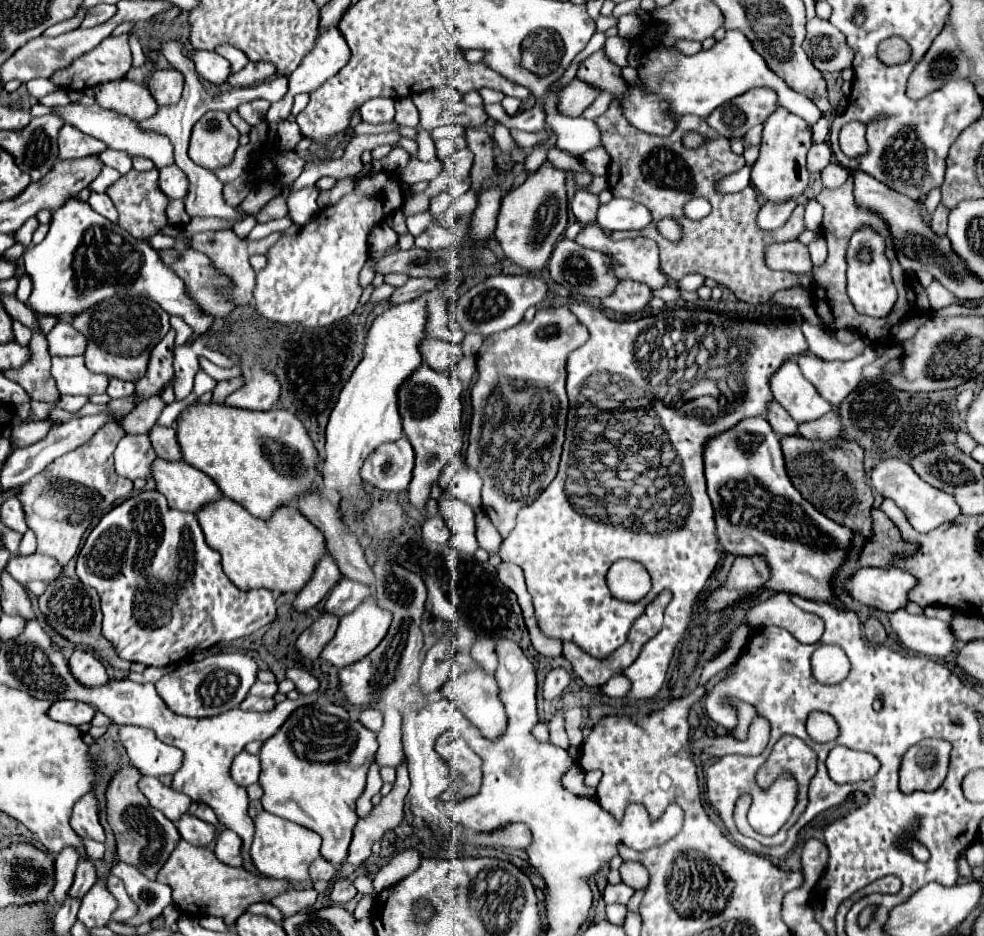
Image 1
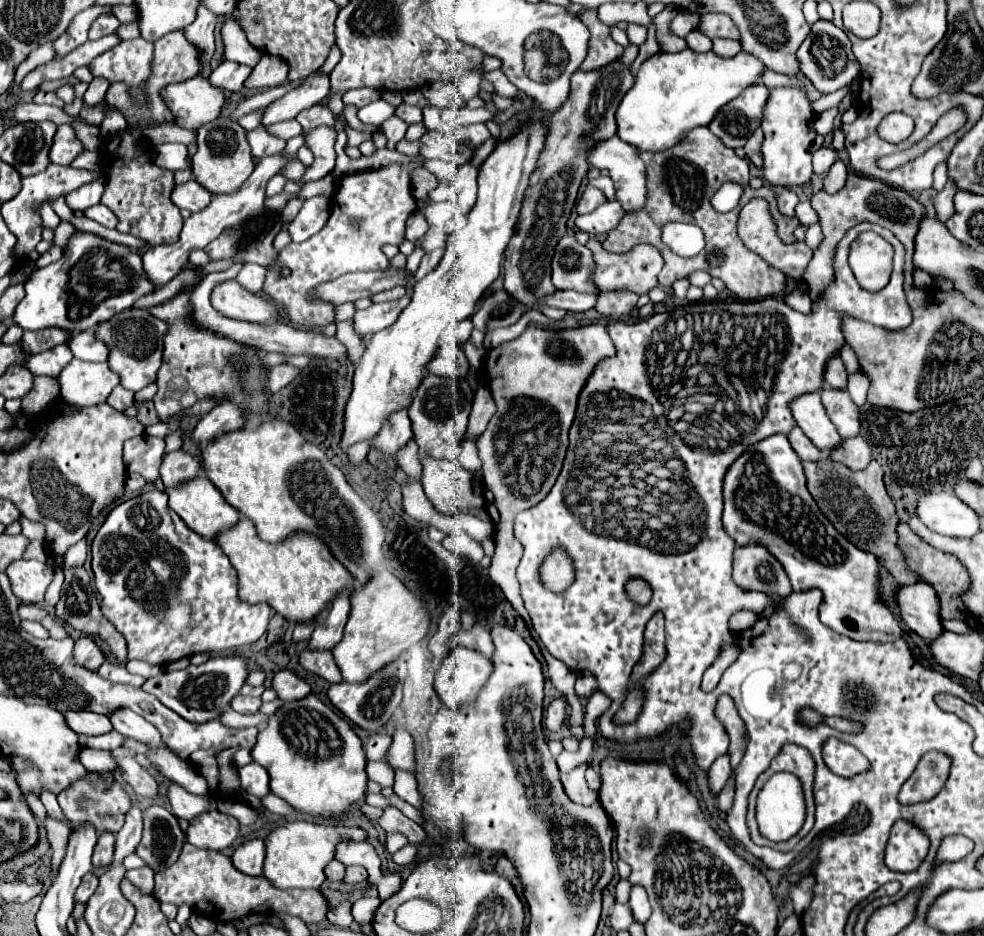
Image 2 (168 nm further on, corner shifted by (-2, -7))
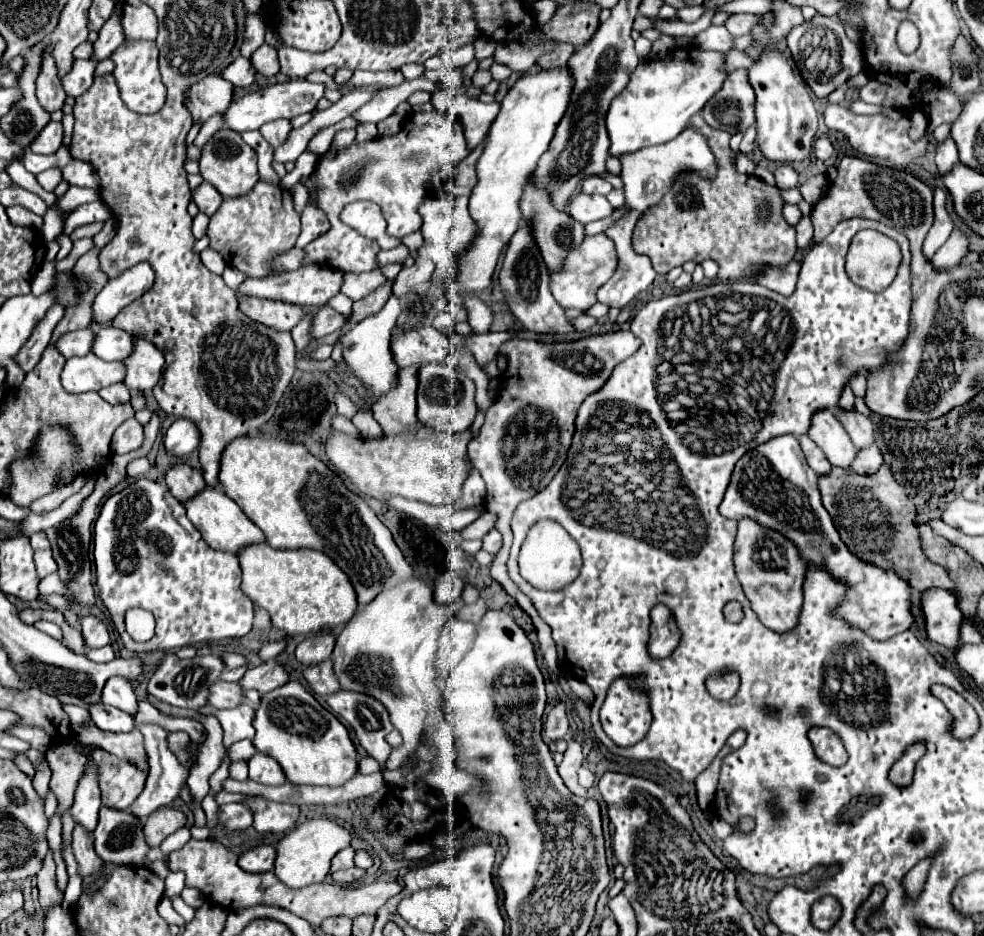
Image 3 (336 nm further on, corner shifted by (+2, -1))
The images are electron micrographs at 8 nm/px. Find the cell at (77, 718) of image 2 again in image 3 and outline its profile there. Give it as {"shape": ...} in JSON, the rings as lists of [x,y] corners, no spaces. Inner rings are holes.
{"shape":[[[92,704],[88,706],[90,720],[96,728],[106,732],[130,732],[134,730],[134,718],[130,714],[122,714],[120,710],[114,710],[106,704]]]}

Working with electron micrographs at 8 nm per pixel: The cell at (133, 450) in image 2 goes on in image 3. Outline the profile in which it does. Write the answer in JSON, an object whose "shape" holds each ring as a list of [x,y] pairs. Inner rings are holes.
{"shape":[[[130,418],[122,422],[112,438],[112,452],[114,454],[128,454],[142,446],[144,442],[144,428],[136,422],[136,418]]]}

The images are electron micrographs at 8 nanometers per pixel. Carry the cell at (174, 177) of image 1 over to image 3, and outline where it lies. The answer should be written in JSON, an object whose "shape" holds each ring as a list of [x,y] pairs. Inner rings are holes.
{"shape":[[[202,182],[192,190],[192,202],[196,202],[198,210],[208,216],[212,216],[214,210],[218,210],[222,200],[224,198],[218,194],[218,190],[214,190],[214,186],[210,186],[208,182]]]}

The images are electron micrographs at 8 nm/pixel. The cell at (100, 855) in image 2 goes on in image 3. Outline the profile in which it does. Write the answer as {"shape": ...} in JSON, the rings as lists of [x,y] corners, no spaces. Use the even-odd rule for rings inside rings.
{"shape":[[[100,810],[100,820],[94,830],[94,850],[104,862],[122,866],[148,866],[142,822],[126,810]]]}

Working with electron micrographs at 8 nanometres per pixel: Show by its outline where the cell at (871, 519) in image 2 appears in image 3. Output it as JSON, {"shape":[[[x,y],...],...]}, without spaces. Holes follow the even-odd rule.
{"shape":[[[832,466],[828,474],[822,474],[822,478],[818,476],[818,488],[822,494],[822,504],[832,516],[840,538],[854,554],[884,570],[894,570],[920,592],[932,586],[954,592],[954,584],[946,572],[924,556],[918,530],[914,526],[916,512],[908,502],[904,488],[892,478],[886,466],[882,466],[876,474],[866,476],[854,474],[848,468]]]}

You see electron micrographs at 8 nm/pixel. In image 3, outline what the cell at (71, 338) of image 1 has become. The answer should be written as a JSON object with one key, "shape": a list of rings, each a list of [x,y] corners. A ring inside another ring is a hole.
{"shape":[[[114,326],[98,328],[92,342],[92,354],[96,354],[102,360],[124,360],[126,354],[130,354],[132,336],[124,330],[118,330]]]}

